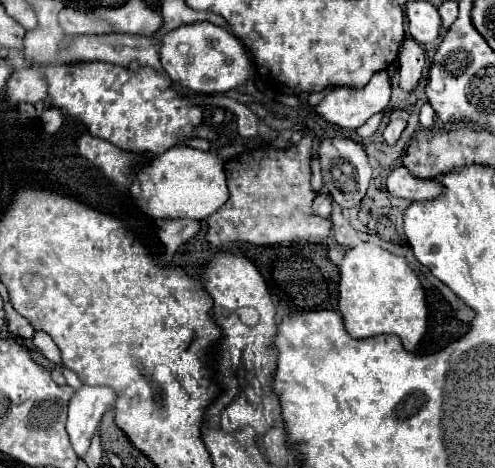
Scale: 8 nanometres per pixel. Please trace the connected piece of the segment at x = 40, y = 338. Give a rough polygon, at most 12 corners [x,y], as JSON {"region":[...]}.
{"region":[[36,332],[32,344],[52,364],[60,364],[60,350],[46,332]]}

